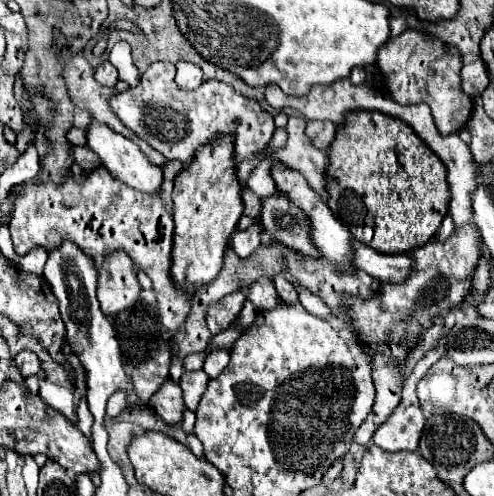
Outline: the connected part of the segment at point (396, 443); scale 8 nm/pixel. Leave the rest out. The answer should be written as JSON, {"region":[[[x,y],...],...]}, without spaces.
{"region":[[[441,343],[427,359],[415,367],[411,377],[405,381],[403,393],[401,393],[401,403],[395,407],[391,417],[375,431],[373,441],[377,447],[385,451],[415,451],[417,443],[421,439],[423,427],[425,427],[425,417],[419,407],[419,399],[415,395],[415,383],[421,379],[421,375],[445,353],[445,343]]]}

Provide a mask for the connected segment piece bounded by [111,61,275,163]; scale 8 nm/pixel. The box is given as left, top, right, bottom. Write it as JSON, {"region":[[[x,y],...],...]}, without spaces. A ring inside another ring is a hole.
{"region":[[[159,61],[141,75],[137,87],[111,97],[111,109],[119,119],[167,159],[191,163],[199,147],[227,135],[233,137],[233,161],[241,163],[269,143],[275,131],[273,115],[257,101],[239,95],[235,89],[215,79],[205,81],[195,91],[183,91],[175,85],[173,77],[175,65]]]}

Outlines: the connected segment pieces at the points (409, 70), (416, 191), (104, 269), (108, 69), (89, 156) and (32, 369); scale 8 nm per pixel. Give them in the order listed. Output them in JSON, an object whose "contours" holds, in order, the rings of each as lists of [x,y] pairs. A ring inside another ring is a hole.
{"contours":[[[[411,29],[399,37],[391,37],[377,55],[377,69],[385,85],[383,91],[399,105],[427,103],[431,107],[435,127],[441,135],[457,133],[471,117],[473,101],[461,91],[461,67],[461,55],[455,49],[439,43],[439,39],[431,39]]],[[[359,111],[359,115],[351,115],[351,119],[347,119],[347,125],[343,125],[343,131],[335,135],[335,143],[329,151],[327,179],[327,187],[331,187],[327,205],[331,207],[335,219],[345,223],[345,227],[357,241],[367,243],[379,253],[399,255],[423,247],[437,235],[441,221],[449,211],[451,191],[447,183],[447,171],[441,159],[421,143],[421,139],[411,131],[411,127],[399,123],[399,119],[379,115],[377,111]],[[365,227],[373,229],[369,241],[365,241],[363,235]]],[[[121,251],[109,255],[99,269],[99,287],[97,299],[101,303],[101,311],[107,317],[113,317],[139,301],[141,285],[137,281],[133,263]]],[[[109,61],[101,63],[101,65],[97,67],[97,71],[95,71],[95,81],[101,83],[101,85],[105,85],[105,87],[115,87],[115,83],[119,81],[115,67],[113,67]]],[[[74,146],[74,158],[76,163],[87,173],[101,164],[98,156],[87,146]]],[[[23,349],[19,355],[15,355],[13,363],[19,369],[19,375],[23,375],[23,379],[27,379],[31,375],[37,375],[39,369],[41,369],[41,363],[39,363],[37,355],[31,353],[29,349]]]]}

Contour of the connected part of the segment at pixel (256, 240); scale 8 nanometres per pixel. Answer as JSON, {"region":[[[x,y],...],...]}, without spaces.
{"region":[[[255,219],[255,225],[247,231],[235,231],[231,237],[231,247],[239,255],[239,259],[249,259],[249,255],[261,245],[261,233],[263,227],[259,227],[259,219]]]}

